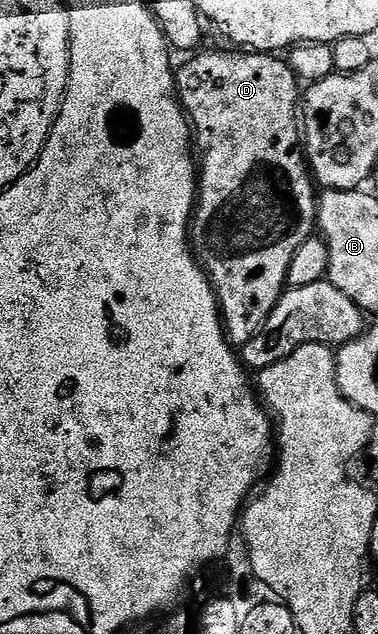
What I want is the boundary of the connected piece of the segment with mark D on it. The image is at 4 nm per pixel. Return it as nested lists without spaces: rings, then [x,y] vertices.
[[[233,51],[237,53],[201,53],[193,57],[185,66],[176,70],[177,97],[181,100],[181,108],[185,110],[190,122],[192,132],[195,134],[195,145],[202,149],[199,153],[199,192],[195,212],[191,218],[191,248],[194,257],[201,263],[202,269],[212,281],[217,291],[217,301],[221,305],[221,315],[225,322],[225,336],[229,338],[230,345],[240,347],[252,341],[253,336],[261,330],[263,323],[275,311],[282,293],[287,288],[289,268],[293,262],[295,251],[303,247],[308,237],[314,236],[317,229],[317,203],[318,190],[315,188],[313,174],[310,172],[306,160],[306,151],[303,148],[303,129],[299,124],[299,102],[303,97],[303,89],[289,66],[288,60],[271,53],[258,53],[256,51]]]

